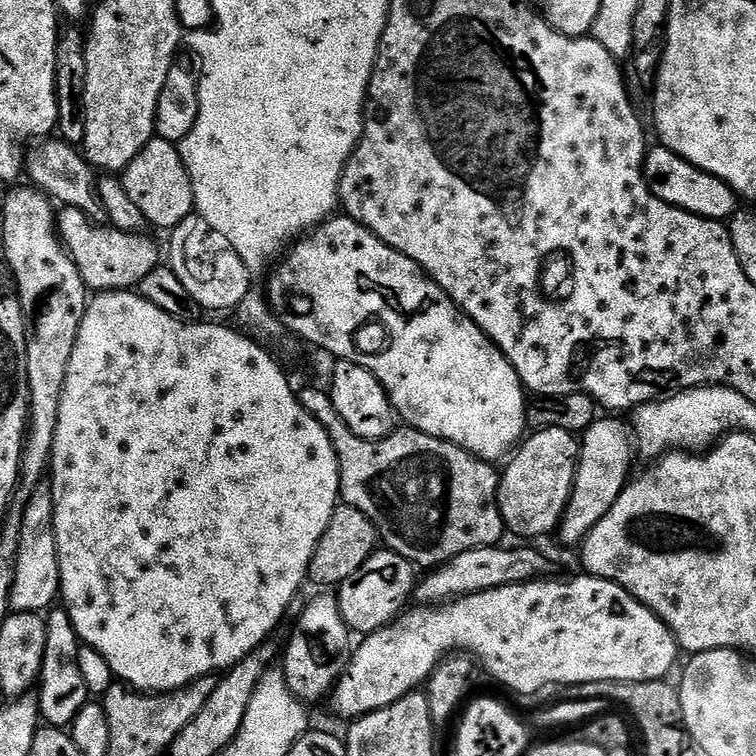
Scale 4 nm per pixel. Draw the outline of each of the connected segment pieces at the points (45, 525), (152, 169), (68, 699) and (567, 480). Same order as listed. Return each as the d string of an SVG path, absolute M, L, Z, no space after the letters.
M37 483L28 505L22 508L20 517L20 545L16 554L16 577L12 587L12 612L39 612L51 609L60 596L60 563L58 546L52 525L51 483Z
M153 138L148 145L134 157L122 173L126 194L138 206L145 221L156 228L173 230L194 212L196 199L186 174L186 166L180 157L180 149L175 143Z
M56 606L47 613L46 654L40 667L38 699L40 714L45 725L67 729L74 722L78 710L89 703L90 693L82 669L78 667L78 654L82 647L79 634L74 630L72 619L63 607Z
M540 428L532 433L533 436L529 435L503 465L505 468L502 468L500 489L496 495L504 527L516 536L544 536L547 532L555 533L559 529L564 509L568 507L572 484L576 481L576 465L580 462L580 440L573 433L560 428Z

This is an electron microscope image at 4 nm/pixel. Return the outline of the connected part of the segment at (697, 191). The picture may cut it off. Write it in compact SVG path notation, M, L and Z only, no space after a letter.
M663 146L649 151L644 157L644 181L648 188L659 200L667 204L673 204L675 208L681 208L687 212L693 212L707 220L727 221L738 211L738 197L731 186L722 182L716 176L703 172L686 162L678 154Z

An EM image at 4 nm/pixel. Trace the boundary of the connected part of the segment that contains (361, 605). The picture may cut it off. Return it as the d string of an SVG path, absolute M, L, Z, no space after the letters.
M376 550L356 573L339 585L338 599L344 621L356 634L376 632L391 624L405 611L408 596L413 595L418 583L417 569L406 558L391 550Z

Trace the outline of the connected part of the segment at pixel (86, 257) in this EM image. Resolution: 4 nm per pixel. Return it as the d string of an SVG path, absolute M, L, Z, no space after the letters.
M65 207L58 216L58 235L72 257L78 274L84 280L84 287L93 293L118 292L135 289L150 274L150 270L161 267L160 248L148 236L142 236L139 231L124 232L111 226L96 228L97 221L80 209Z

